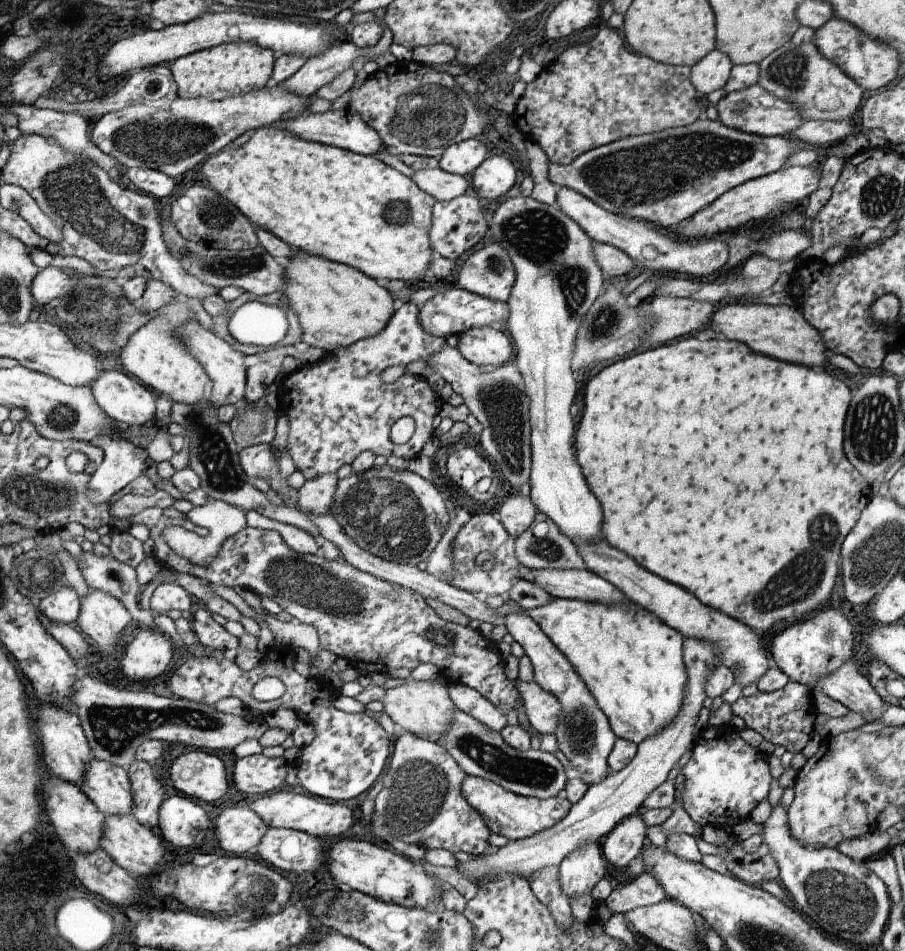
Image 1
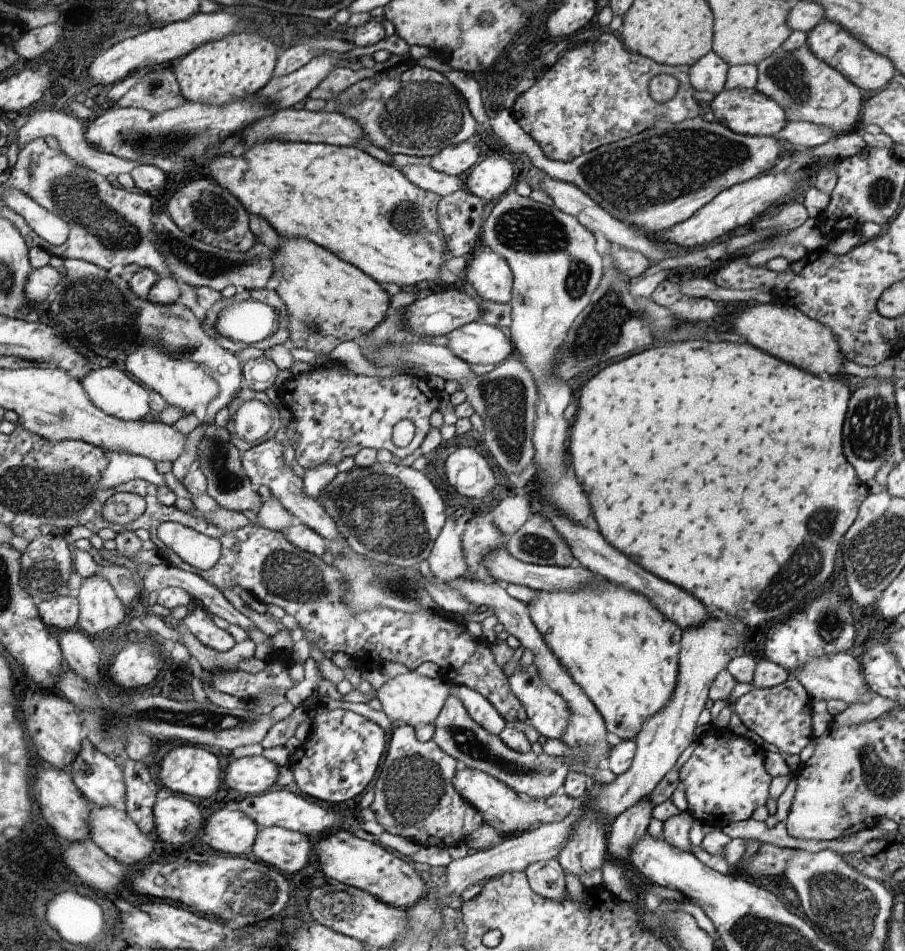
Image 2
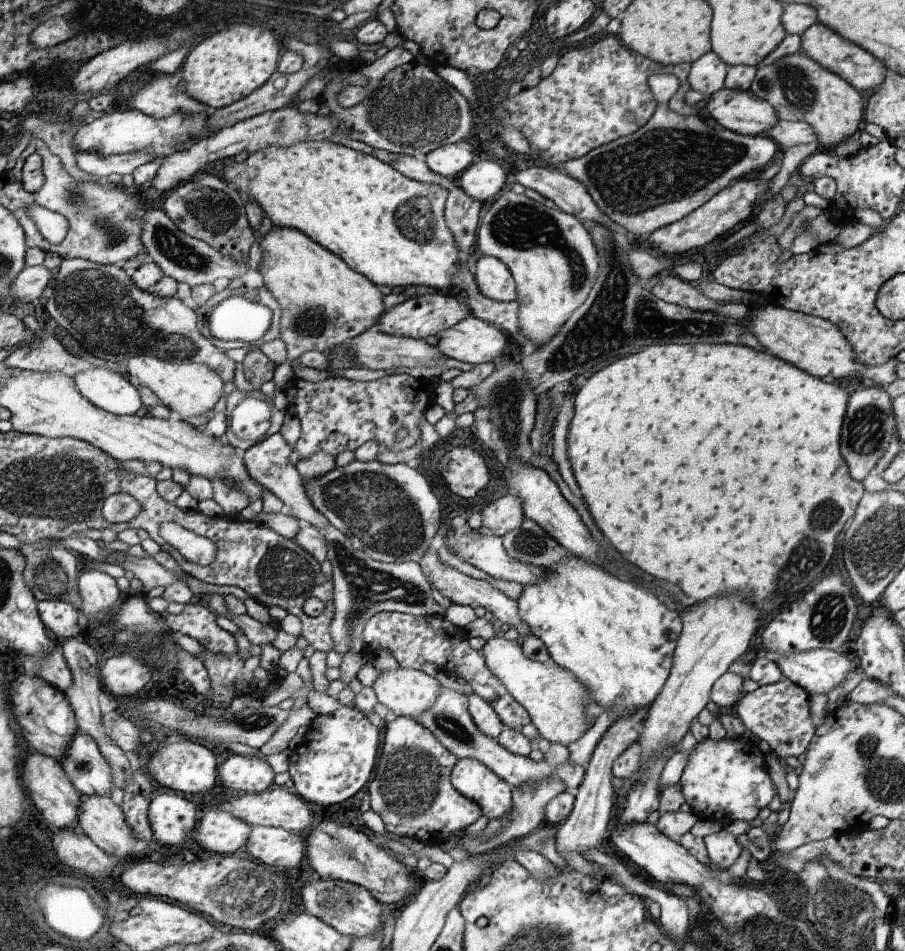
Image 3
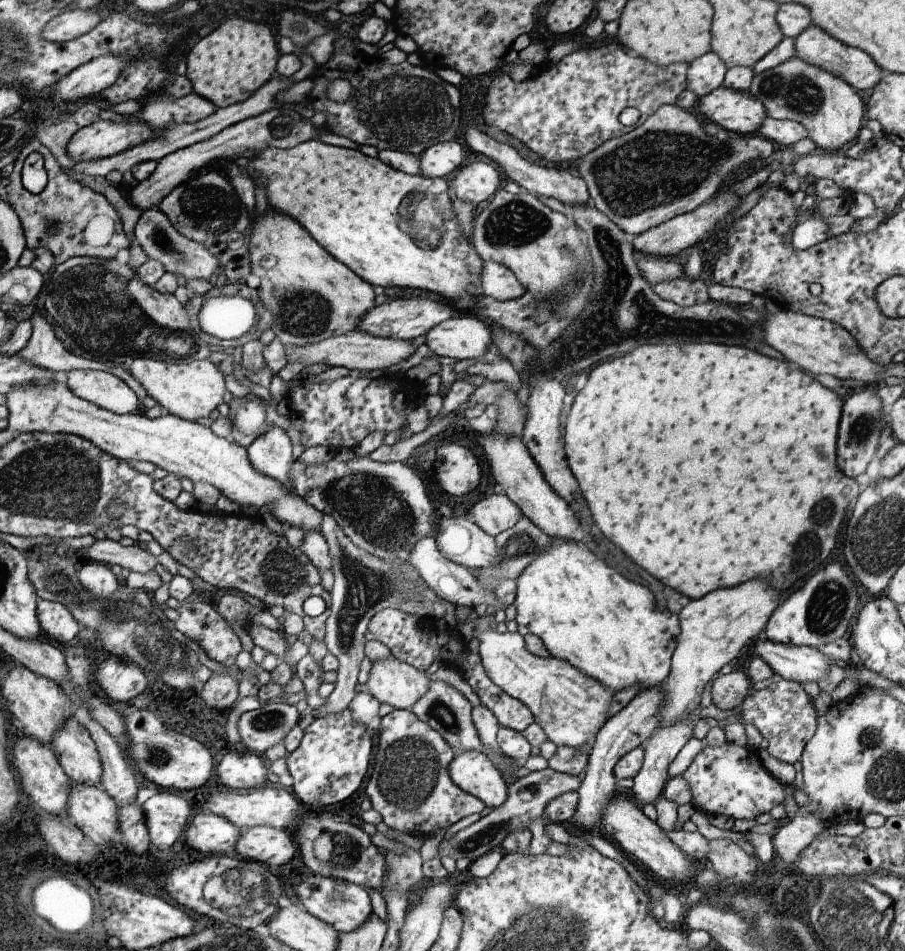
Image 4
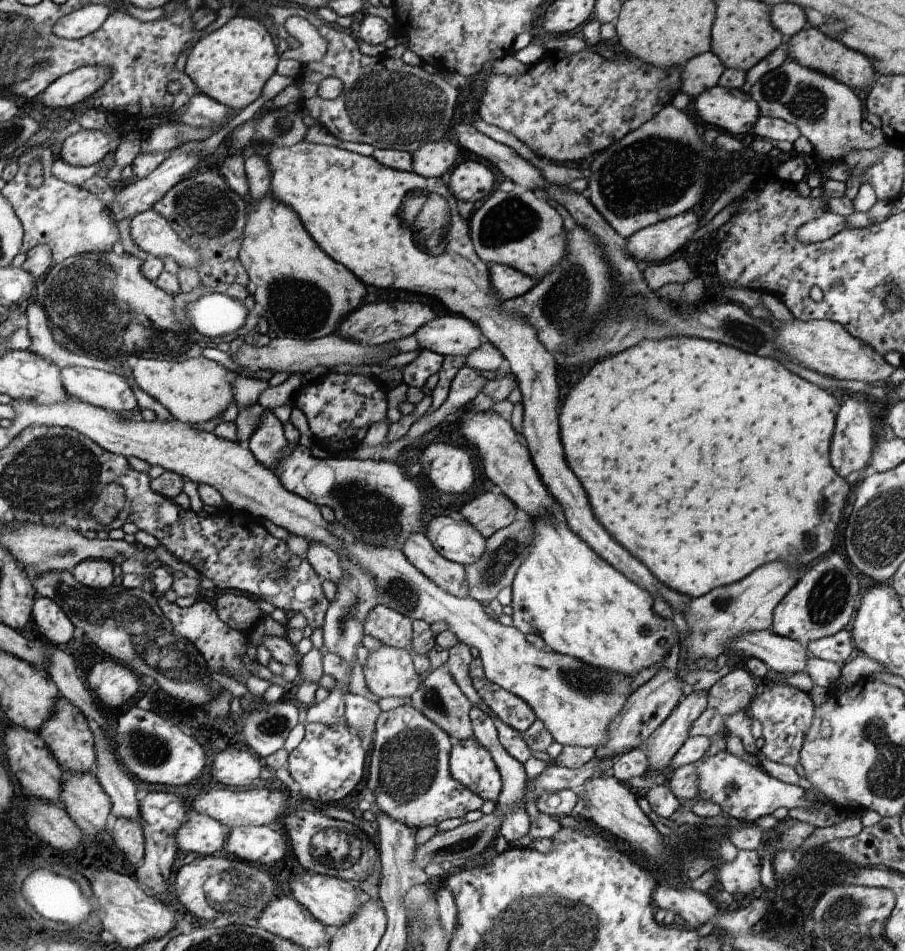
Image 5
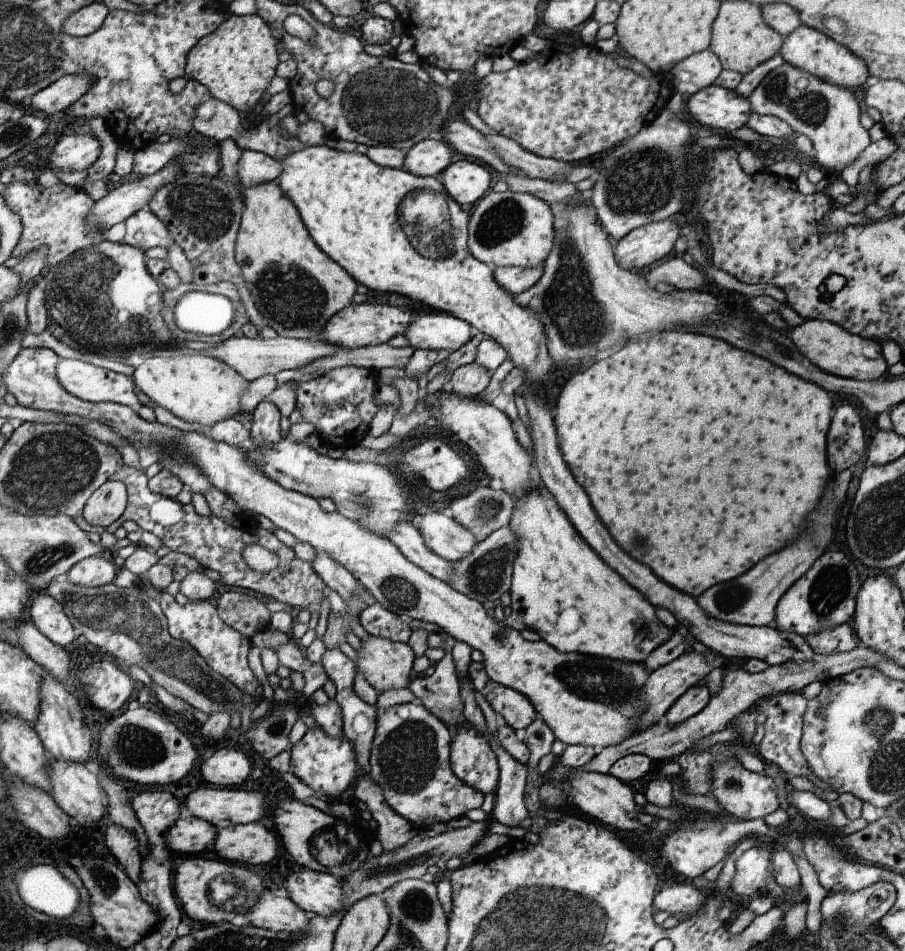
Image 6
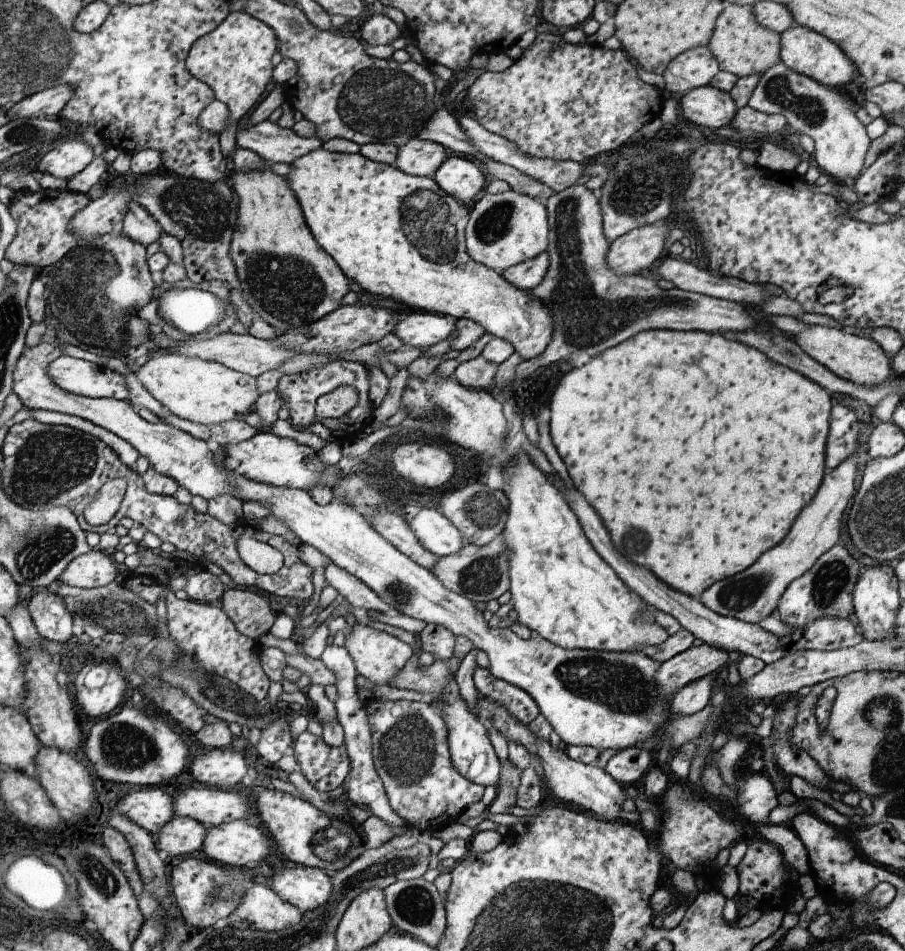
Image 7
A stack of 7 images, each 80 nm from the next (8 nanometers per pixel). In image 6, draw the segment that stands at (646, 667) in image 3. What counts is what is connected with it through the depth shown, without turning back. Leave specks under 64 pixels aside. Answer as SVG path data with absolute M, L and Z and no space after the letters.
M534 487L521 497L514 498L514 500L515 505L508 524L508 528L513 530L517 542L517 555L513 562L513 574L511 576L511 587L509 590L511 594L511 605L508 607L508 613L505 620L499 621L494 617L494 622L517 631L532 630L532 632L536 632L542 640L550 643L550 646L565 653L598 655L599 657L608 657L621 661L644 662L647 655L650 654L652 650L670 639L675 630L665 626L656 617L656 608L652 606L651 602L638 589L634 588L630 582L623 579L621 575L619 575L609 563L606 563L601 558L601 555L582 538L581 533L577 530L577 527L574 526L569 515L566 514L566 511L558 504L557 499L554 498L554 495L546 487Z

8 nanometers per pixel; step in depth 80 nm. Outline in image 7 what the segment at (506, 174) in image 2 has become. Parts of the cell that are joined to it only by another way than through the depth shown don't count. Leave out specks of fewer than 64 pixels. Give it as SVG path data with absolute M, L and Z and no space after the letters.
M450 156L433 174L432 178L446 194L458 197L462 202L473 203L474 196L486 184L484 170L480 170L472 160L462 156Z

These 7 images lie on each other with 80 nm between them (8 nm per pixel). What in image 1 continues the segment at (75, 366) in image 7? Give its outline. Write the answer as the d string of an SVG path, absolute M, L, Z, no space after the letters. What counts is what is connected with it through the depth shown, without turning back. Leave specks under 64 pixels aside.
M118 370L102 371L91 390L108 418L128 427L143 426L156 416L158 395L130 377Z

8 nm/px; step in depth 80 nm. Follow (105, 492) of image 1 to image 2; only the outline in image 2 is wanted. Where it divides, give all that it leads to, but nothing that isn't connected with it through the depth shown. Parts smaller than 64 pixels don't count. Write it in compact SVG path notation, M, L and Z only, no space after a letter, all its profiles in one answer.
M106 450L105 453L109 456L109 465L101 475L101 484L106 490L135 479L146 480L157 488L166 486L164 477L156 470L156 462L128 452Z

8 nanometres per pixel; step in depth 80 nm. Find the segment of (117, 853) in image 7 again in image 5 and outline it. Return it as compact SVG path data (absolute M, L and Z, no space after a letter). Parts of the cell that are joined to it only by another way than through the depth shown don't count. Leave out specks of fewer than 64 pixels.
M130 818L113 819L110 832L116 848L119 848L132 865L138 868L145 857L144 828L140 821Z

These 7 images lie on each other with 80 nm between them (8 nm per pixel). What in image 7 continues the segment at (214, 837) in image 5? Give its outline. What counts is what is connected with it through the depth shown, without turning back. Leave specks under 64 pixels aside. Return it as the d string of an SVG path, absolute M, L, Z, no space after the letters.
M174 816L155 834L154 844L165 857L186 856L201 850L207 829L193 818Z

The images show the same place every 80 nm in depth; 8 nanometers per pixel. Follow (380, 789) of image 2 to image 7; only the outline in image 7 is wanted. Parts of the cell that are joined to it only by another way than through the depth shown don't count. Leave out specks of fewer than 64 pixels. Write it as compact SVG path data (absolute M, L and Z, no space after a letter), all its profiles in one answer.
M374 698L364 702L371 726L372 754L392 810L415 829L432 832L436 820L454 820L482 798L484 788L458 772L449 753L449 729L436 705L426 701Z

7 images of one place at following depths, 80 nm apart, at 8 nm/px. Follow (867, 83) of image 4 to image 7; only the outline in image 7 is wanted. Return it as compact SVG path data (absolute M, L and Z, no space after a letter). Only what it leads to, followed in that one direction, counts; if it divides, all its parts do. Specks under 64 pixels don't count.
M792 26L781 34L780 55L780 60L794 72L835 89L843 89L844 84L859 76L857 67L842 54L842 50L836 44L804 26Z

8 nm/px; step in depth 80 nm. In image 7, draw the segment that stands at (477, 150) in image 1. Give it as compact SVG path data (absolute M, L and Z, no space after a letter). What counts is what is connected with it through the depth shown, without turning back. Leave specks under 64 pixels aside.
M414 137L400 145L395 166L409 175L432 177L447 159L445 146Z

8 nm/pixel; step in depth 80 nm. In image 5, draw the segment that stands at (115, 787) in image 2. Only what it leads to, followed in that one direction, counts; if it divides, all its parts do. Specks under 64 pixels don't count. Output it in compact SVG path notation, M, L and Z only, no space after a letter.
M66 698L58 700L58 714L52 716L50 722L46 722L39 730L38 734L45 740L46 747L52 752L54 759L57 760L58 765L65 772L80 772L80 774L92 774L90 768L95 763L96 756L94 756L94 734L90 732L92 728L88 728L86 718L82 716L82 712L70 704Z

